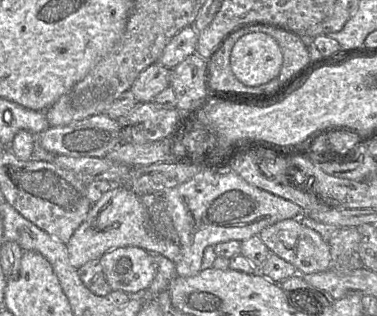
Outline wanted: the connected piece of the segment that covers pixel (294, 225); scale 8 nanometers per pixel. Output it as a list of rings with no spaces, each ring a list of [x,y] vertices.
[[[285,219],[264,228],[258,235],[271,251],[297,268],[297,274],[313,274],[329,269],[332,260],[330,247],[315,230],[303,225],[300,219]]]

